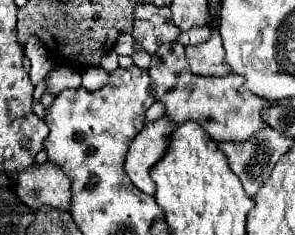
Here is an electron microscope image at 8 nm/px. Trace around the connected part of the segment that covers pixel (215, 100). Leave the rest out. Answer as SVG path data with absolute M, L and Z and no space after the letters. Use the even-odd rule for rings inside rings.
M164 43L152 57L150 77L154 81L156 101L166 105L166 115L182 125L186 121L196 121L210 135L212 141L246 141L258 135L266 127L262 113L270 107L268 99L254 95L252 91L240 91L244 79L240 75L226 77L202 77L192 75L184 47L180 43Z

